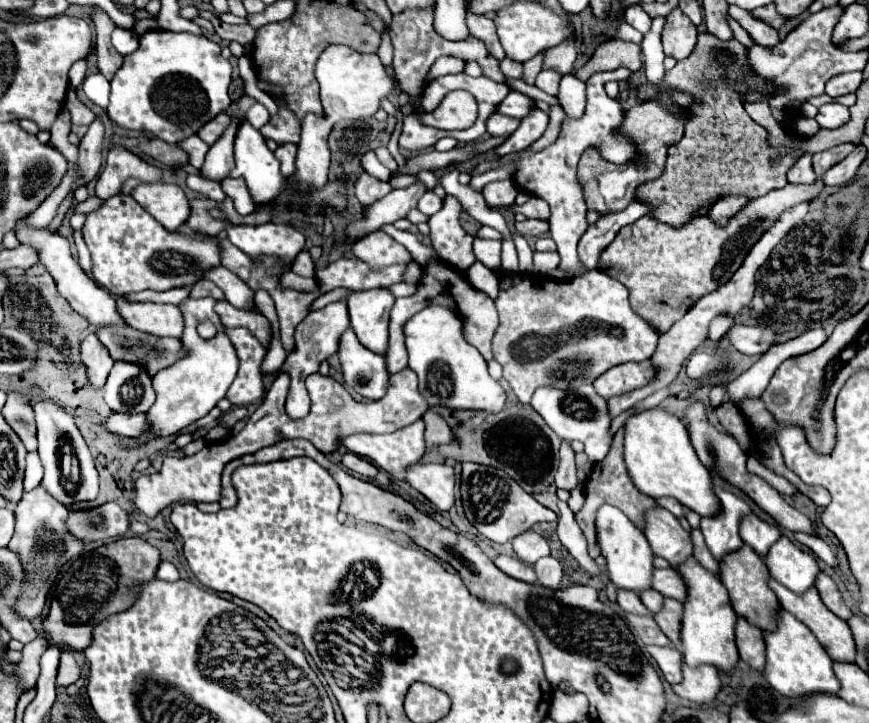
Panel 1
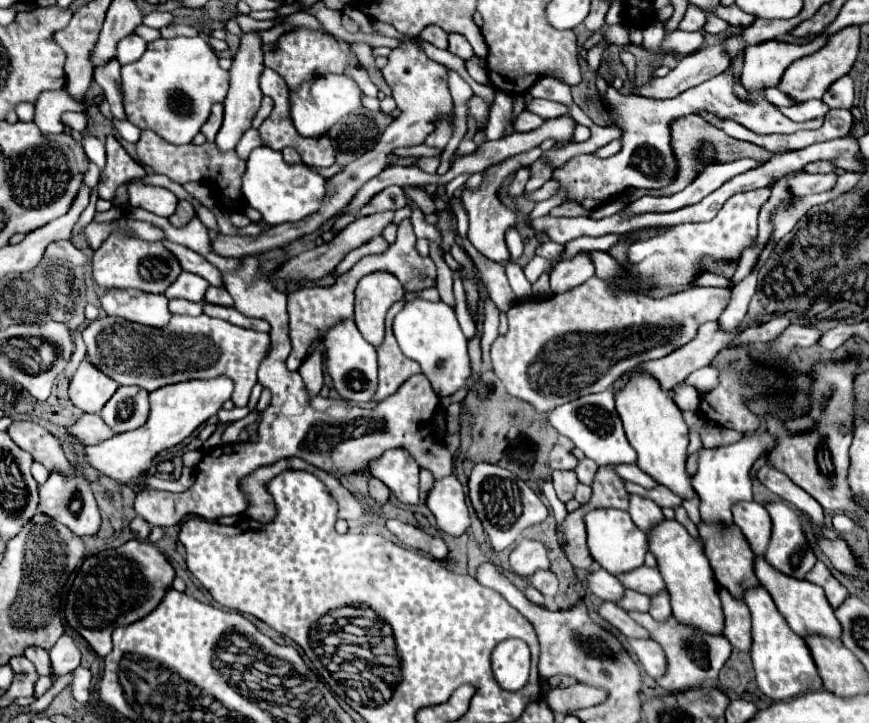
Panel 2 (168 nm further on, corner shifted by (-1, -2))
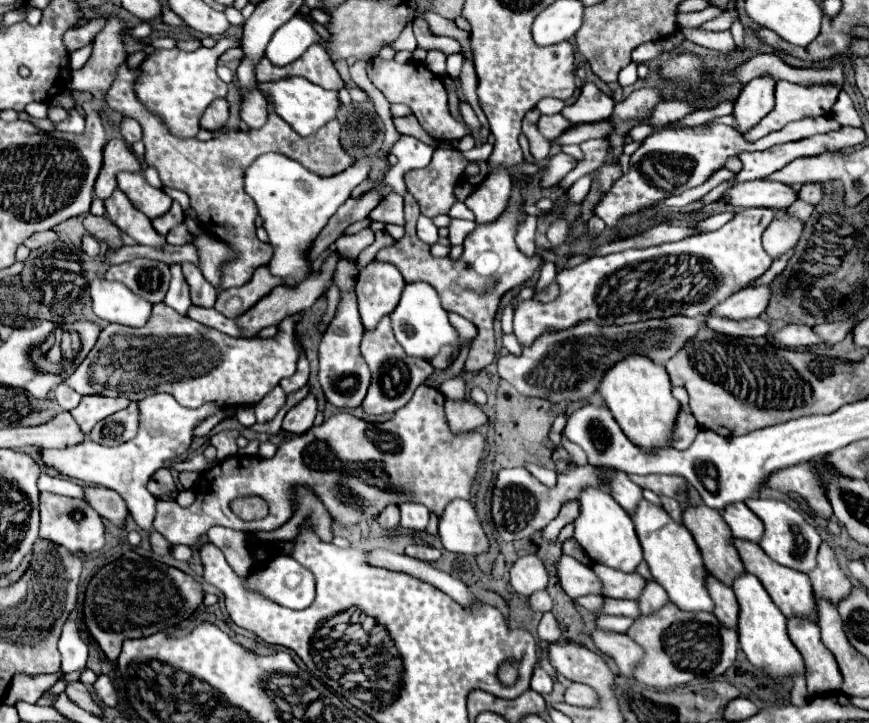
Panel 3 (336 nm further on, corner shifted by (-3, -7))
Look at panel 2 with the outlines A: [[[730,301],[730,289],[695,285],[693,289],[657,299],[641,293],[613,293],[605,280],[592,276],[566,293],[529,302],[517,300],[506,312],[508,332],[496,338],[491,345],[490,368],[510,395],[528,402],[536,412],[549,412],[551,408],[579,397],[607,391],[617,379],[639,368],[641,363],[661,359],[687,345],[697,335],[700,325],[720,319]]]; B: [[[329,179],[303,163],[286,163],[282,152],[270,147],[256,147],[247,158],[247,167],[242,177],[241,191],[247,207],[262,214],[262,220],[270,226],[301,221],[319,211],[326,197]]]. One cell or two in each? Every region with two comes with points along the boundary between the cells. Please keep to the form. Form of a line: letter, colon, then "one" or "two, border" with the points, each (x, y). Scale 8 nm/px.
A: one
B: one

